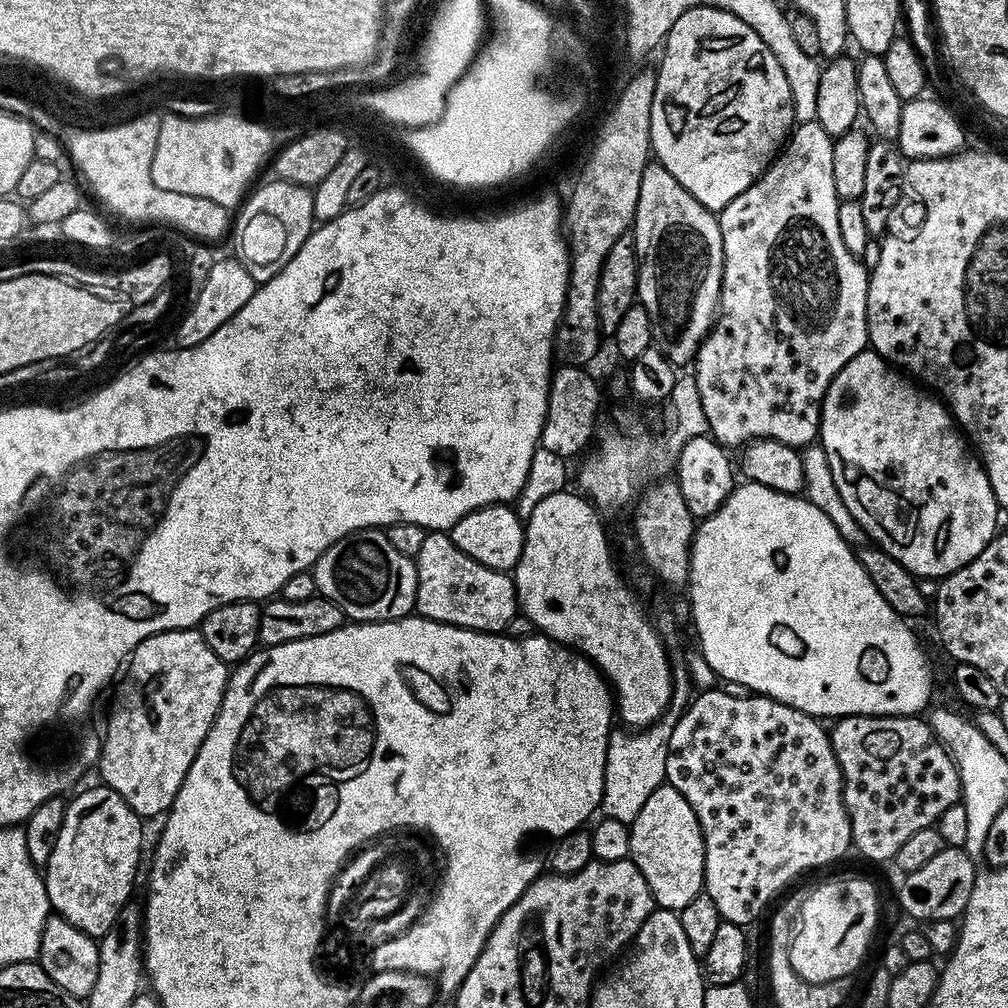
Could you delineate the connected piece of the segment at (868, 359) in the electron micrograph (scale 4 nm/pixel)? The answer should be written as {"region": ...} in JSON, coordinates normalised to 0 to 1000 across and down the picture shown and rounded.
{"region":[[[864,347],[852,349],[850,353],[843,355],[843,359],[839,359],[839,363],[835,363],[835,367],[831,367],[831,371],[823,379],[821,389],[817,393],[817,401],[813,405],[812,440],[813,443],[819,446],[819,454],[823,458],[823,470],[827,470],[827,482],[831,486],[835,498],[839,498],[839,506],[843,506],[843,510],[847,510],[847,514],[851,514],[858,533],[868,543],[883,550],[883,554],[895,558],[895,562],[899,562],[899,565],[903,565],[906,571],[936,573],[946,565],[958,562],[970,550],[974,550],[974,546],[983,538],[984,533],[989,531],[990,501],[978,466],[966,451],[957,430],[950,424],[943,408],[924,388],[918,387],[916,384],[908,385],[908,383],[913,384],[906,380],[900,372],[894,371],[886,362],[874,355],[870,349]]]}

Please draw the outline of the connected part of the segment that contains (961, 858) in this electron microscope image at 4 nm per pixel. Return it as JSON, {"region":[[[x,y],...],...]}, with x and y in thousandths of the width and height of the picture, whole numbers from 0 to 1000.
{"region":[[[938,839],[919,859],[900,866],[893,877],[893,897],[901,909],[912,915],[922,913],[948,913],[955,910],[956,901],[962,895],[962,883],[966,883],[969,854],[960,850],[955,841]]]}

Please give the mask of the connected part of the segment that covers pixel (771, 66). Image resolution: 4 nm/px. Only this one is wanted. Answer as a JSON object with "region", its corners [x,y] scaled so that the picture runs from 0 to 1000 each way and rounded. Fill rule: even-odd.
{"region":[[[686,8],[669,22],[669,26],[663,31],[663,38],[657,45],[659,57],[655,60],[655,67],[650,68],[651,88],[649,89],[649,101],[645,109],[645,137],[647,138],[647,151],[653,162],[667,174],[671,180],[681,188],[689,198],[696,200],[696,204],[707,208],[719,206],[720,203],[732,192],[736,192],[746,184],[747,179],[753,179],[762,170],[762,164],[770,158],[772,152],[777,148],[787,126],[788,116],[786,114],[786,98],[784,97],[784,81],[780,81],[780,73],[776,73],[776,65],[772,58],[752,38],[748,30],[736,18],[724,14],[720,10],[711,8]]]}

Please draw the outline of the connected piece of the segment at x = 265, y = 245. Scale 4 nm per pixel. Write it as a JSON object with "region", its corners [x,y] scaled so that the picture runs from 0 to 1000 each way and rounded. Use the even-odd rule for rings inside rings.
{"region":[[[270,177],[267,183],[260,184],[252,190],[241,199],[237,207],[238,215],[232,218],[233,253],[251,278],[261,280],[272,276],[272,272],[276,272],[276,268],[280,268],[280,264],[296,252],[300,240],[304,240],[310,231],[313,213],[309,186]]]}

